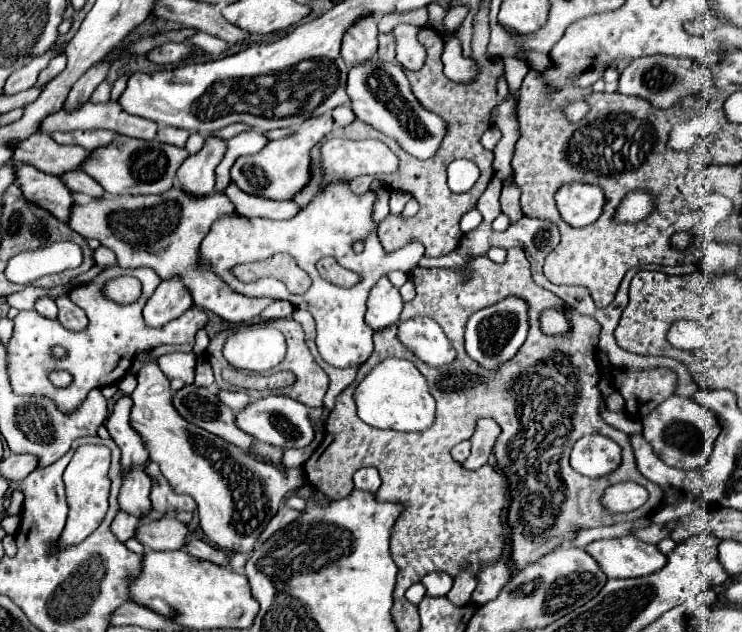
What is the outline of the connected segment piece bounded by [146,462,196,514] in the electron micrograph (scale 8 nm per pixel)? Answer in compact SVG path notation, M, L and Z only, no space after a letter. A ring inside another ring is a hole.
M148 462L146 474L152 480L152 506L154 506L154 510L164 512L164 514L176 514L176 512L182 512L182 510L186 510L186 512L196 510L196 502L190 496L176 494L170 488L168 480L164 480L164 476L158 470L158 464Z

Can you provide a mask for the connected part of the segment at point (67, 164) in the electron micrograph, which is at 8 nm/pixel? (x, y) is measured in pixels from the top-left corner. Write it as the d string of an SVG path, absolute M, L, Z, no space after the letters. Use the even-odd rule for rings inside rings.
M44 132L32 134L30 140L20 142L14 152L14 160L32 164L34 168L54 176L64 176L66 172L80 170L88 158L90 150L82 146L58 144Z

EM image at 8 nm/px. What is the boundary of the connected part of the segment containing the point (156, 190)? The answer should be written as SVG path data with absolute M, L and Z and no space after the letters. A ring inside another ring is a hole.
M118 136L110 148L98 148L96 160L88 160L82 170L86 170L108 194L118 196L138 196L138 194L162 194L174 186L176 170L188 158L184 148L176 148L158 140L132 140Z

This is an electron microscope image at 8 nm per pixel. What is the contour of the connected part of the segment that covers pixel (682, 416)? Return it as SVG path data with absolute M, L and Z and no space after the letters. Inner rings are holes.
M670 396L656 406L644 420L644 440L650 442L652 450L660 460L672 468L680 470L702 470L714 450L714 440L720 434L718 420L690 398Z

